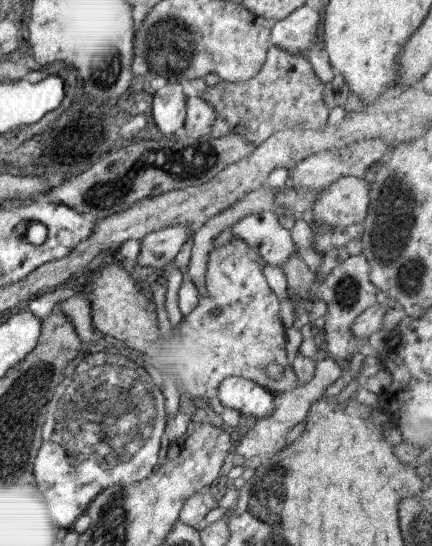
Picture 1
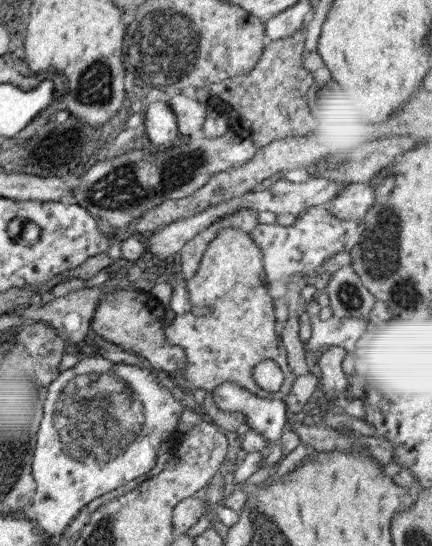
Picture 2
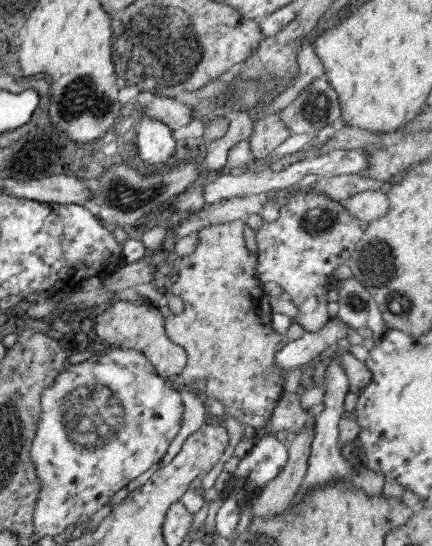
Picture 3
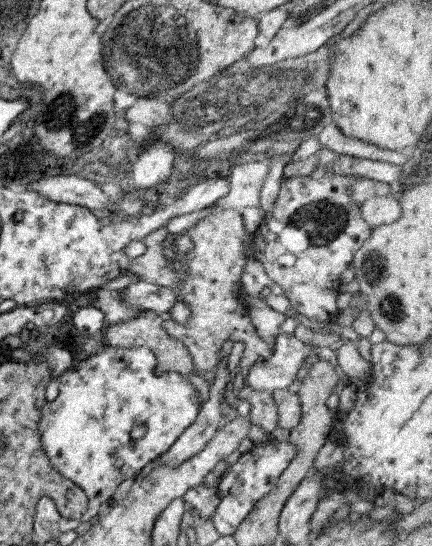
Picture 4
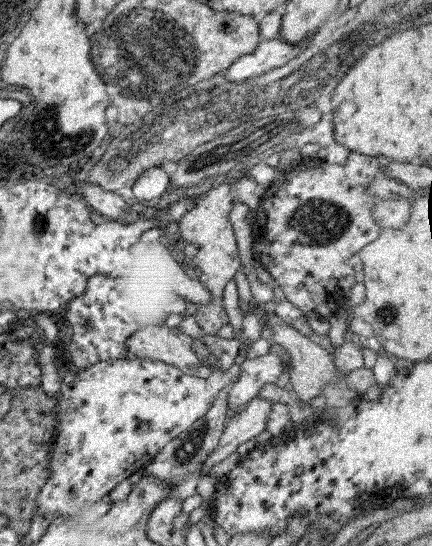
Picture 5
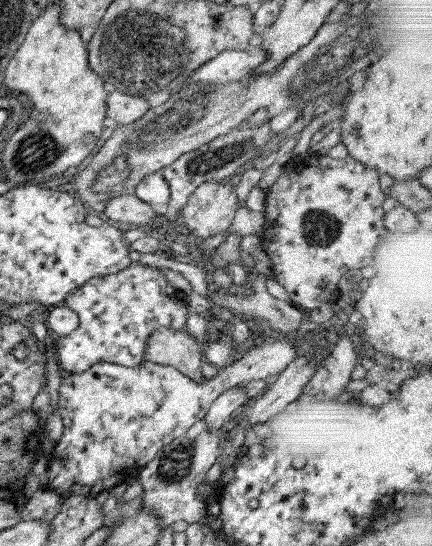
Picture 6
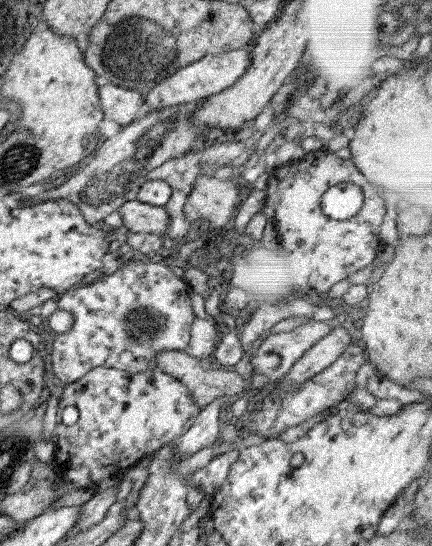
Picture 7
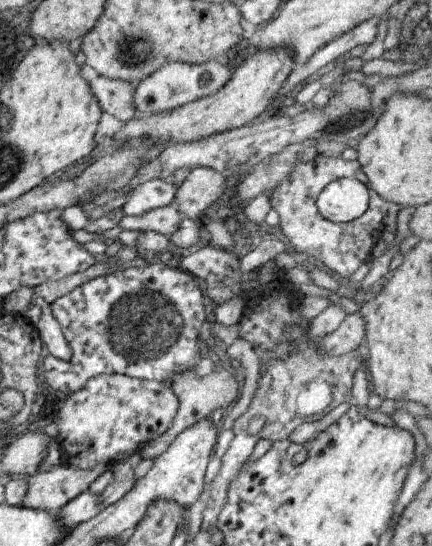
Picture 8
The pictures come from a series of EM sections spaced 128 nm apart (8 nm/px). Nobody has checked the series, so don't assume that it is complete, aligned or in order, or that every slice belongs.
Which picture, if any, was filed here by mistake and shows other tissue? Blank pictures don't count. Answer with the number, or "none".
none

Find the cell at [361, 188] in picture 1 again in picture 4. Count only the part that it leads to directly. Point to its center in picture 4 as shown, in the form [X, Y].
[378, 212]

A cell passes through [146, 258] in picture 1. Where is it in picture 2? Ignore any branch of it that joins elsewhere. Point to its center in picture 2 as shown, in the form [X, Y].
[282, 197]

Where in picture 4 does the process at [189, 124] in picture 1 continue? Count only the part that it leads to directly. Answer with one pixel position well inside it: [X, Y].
[153, 113]

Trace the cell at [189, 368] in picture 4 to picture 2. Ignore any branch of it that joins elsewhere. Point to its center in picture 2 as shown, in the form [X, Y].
[132, 319]

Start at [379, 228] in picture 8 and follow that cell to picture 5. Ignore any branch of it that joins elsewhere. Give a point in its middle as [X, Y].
[311, 222]

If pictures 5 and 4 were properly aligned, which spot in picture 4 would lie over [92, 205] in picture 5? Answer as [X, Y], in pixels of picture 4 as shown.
[92, 205]

